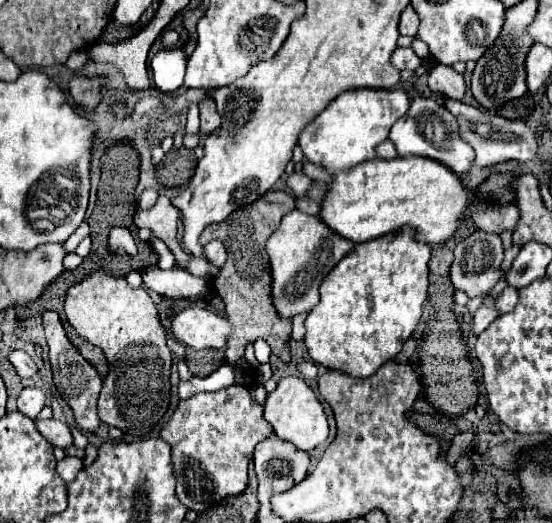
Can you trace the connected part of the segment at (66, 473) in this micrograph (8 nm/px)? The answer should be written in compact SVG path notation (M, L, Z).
M65 457L63 461L57 463L57 475L59 475L65 483L71 483L81 469L83 469L83 461L77 459L77 457Z

